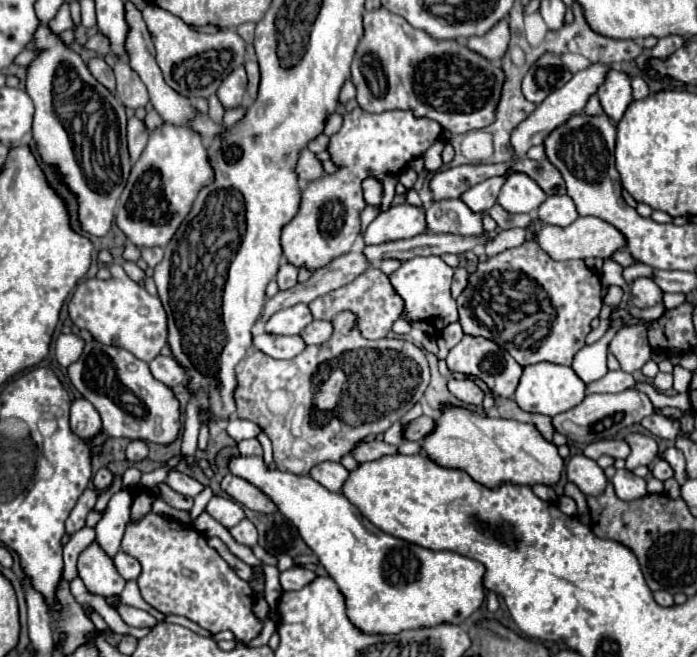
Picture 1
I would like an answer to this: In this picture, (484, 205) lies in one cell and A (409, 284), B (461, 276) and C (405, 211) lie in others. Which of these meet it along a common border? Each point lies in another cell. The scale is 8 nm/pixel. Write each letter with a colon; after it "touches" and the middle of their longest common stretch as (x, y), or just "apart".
A: apart
B: apart
C: apart

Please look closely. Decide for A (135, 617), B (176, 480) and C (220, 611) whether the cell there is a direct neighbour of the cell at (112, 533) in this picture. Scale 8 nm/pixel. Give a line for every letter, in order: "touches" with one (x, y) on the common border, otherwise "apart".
A: apart
B: apart
C: touches (123, 535)

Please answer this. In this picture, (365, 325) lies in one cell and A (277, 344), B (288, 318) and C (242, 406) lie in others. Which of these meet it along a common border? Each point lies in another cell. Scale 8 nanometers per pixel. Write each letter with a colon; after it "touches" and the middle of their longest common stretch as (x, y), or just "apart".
A: apart
B: touches (310, 311)
C: touches (357, 325)

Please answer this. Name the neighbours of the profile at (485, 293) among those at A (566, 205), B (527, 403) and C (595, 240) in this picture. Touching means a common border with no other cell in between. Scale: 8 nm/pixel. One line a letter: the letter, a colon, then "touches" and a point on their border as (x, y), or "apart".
A: apart
B: touches (548, 362)
C: touches (554, 258)

